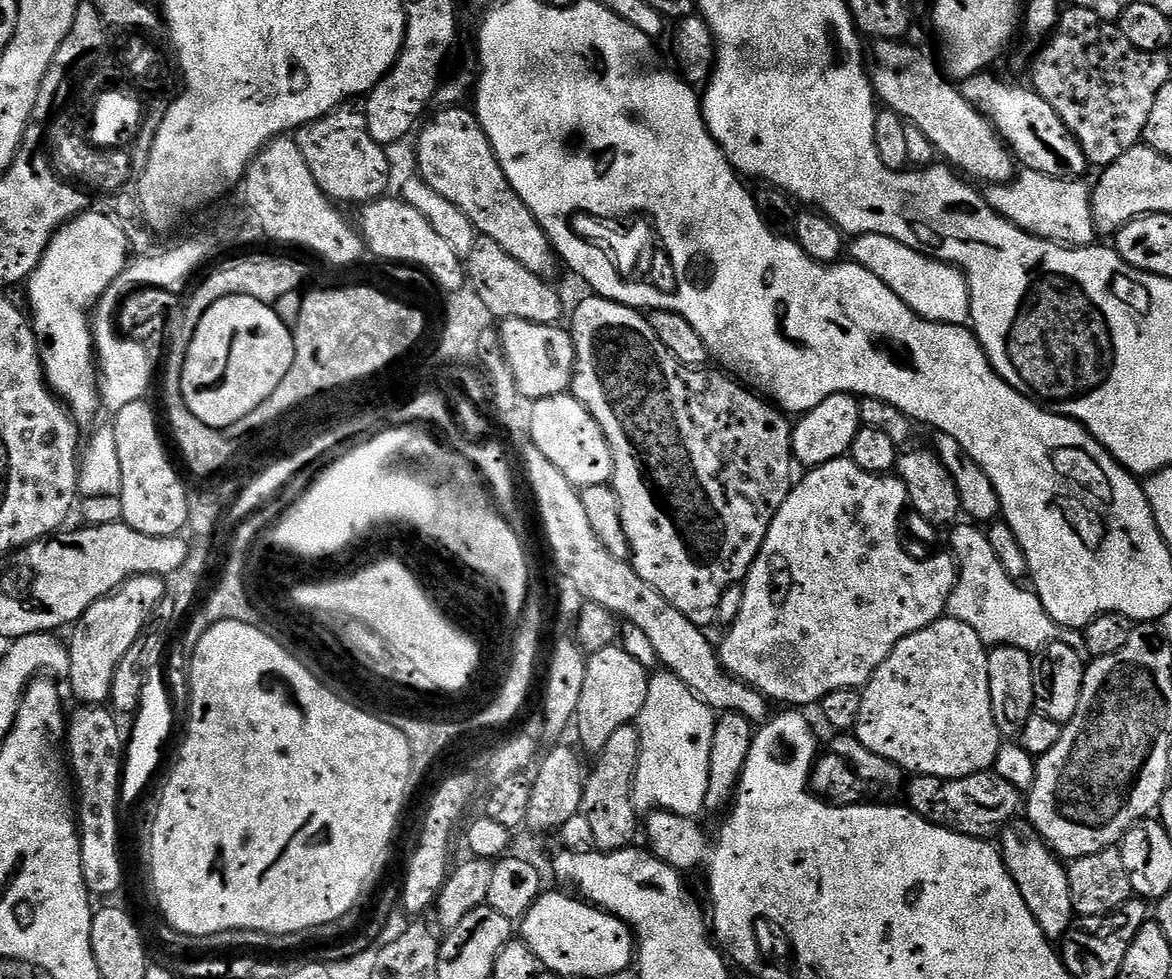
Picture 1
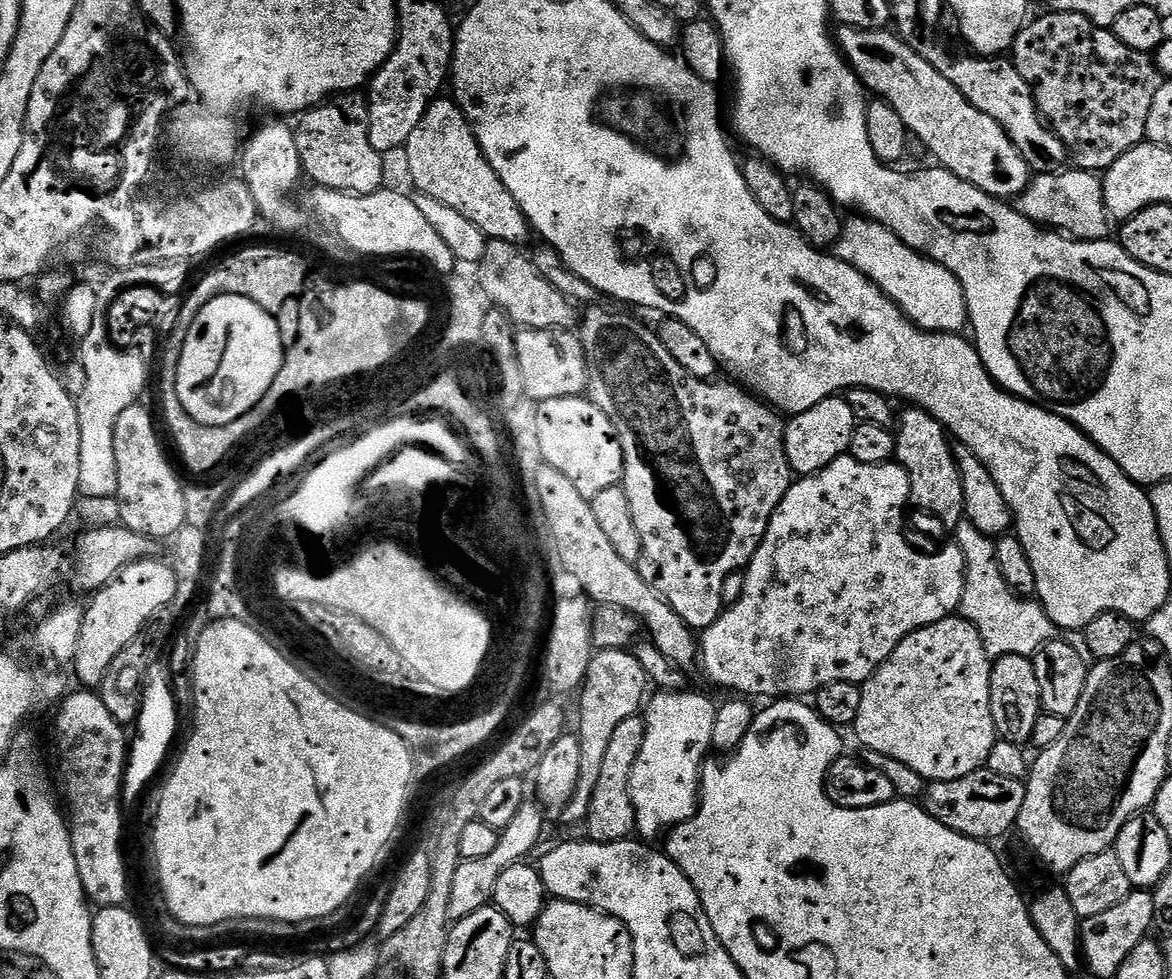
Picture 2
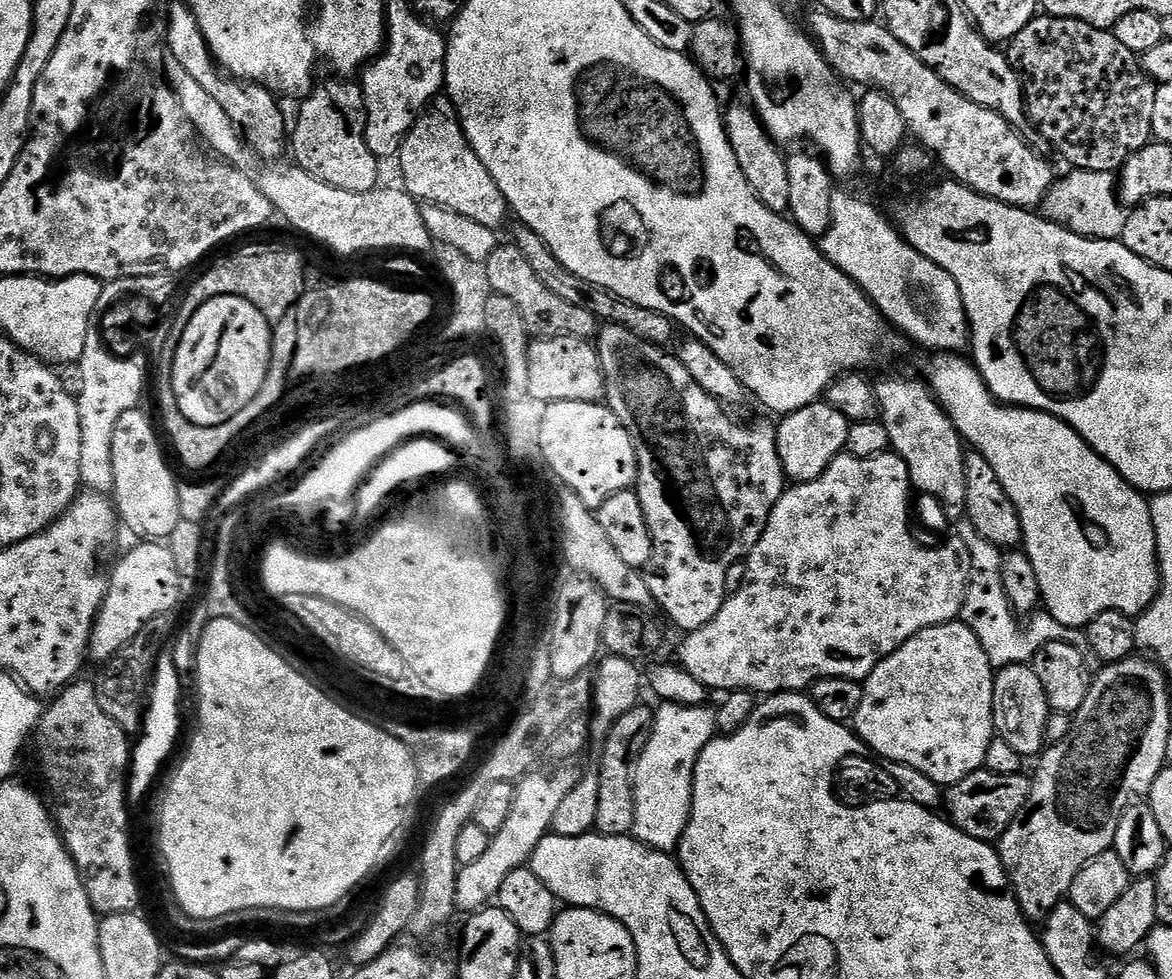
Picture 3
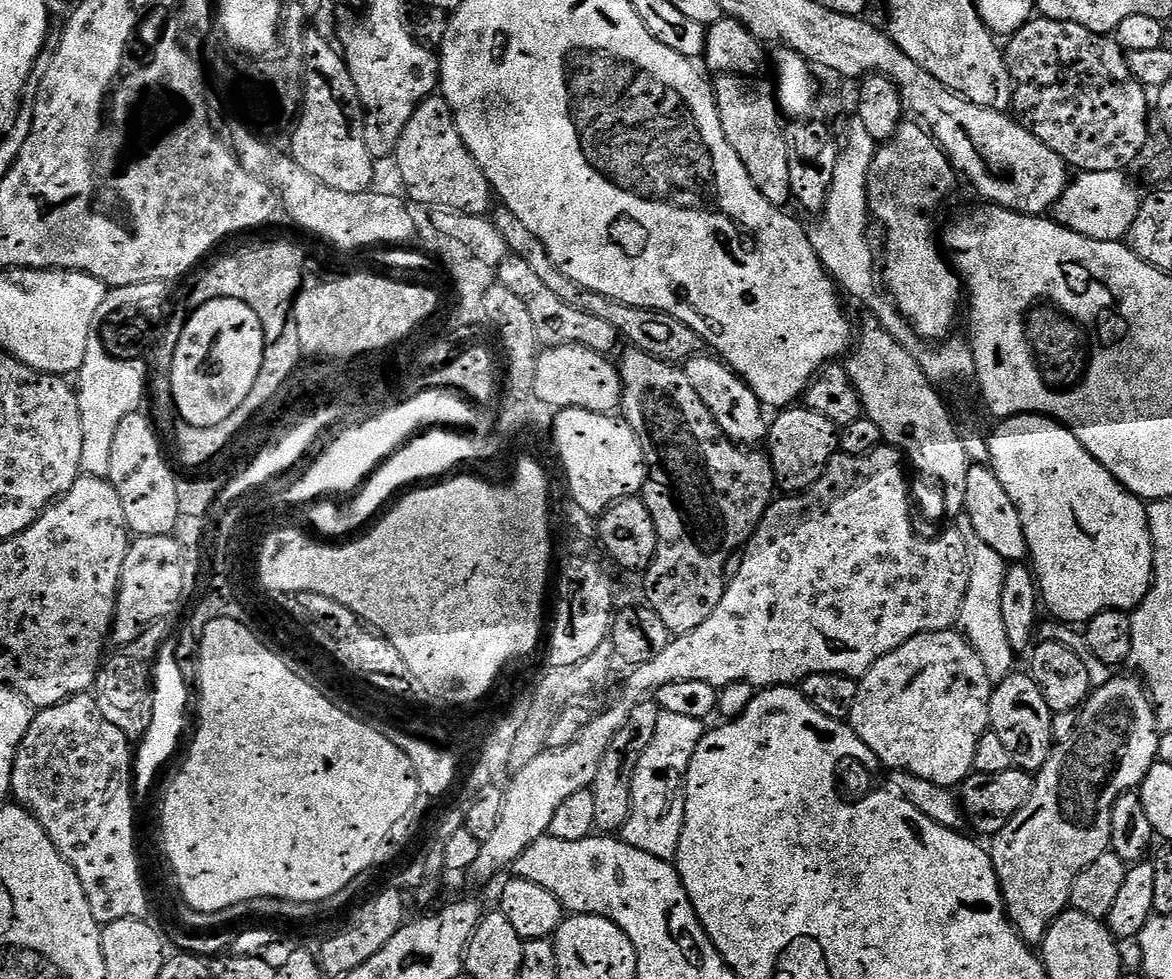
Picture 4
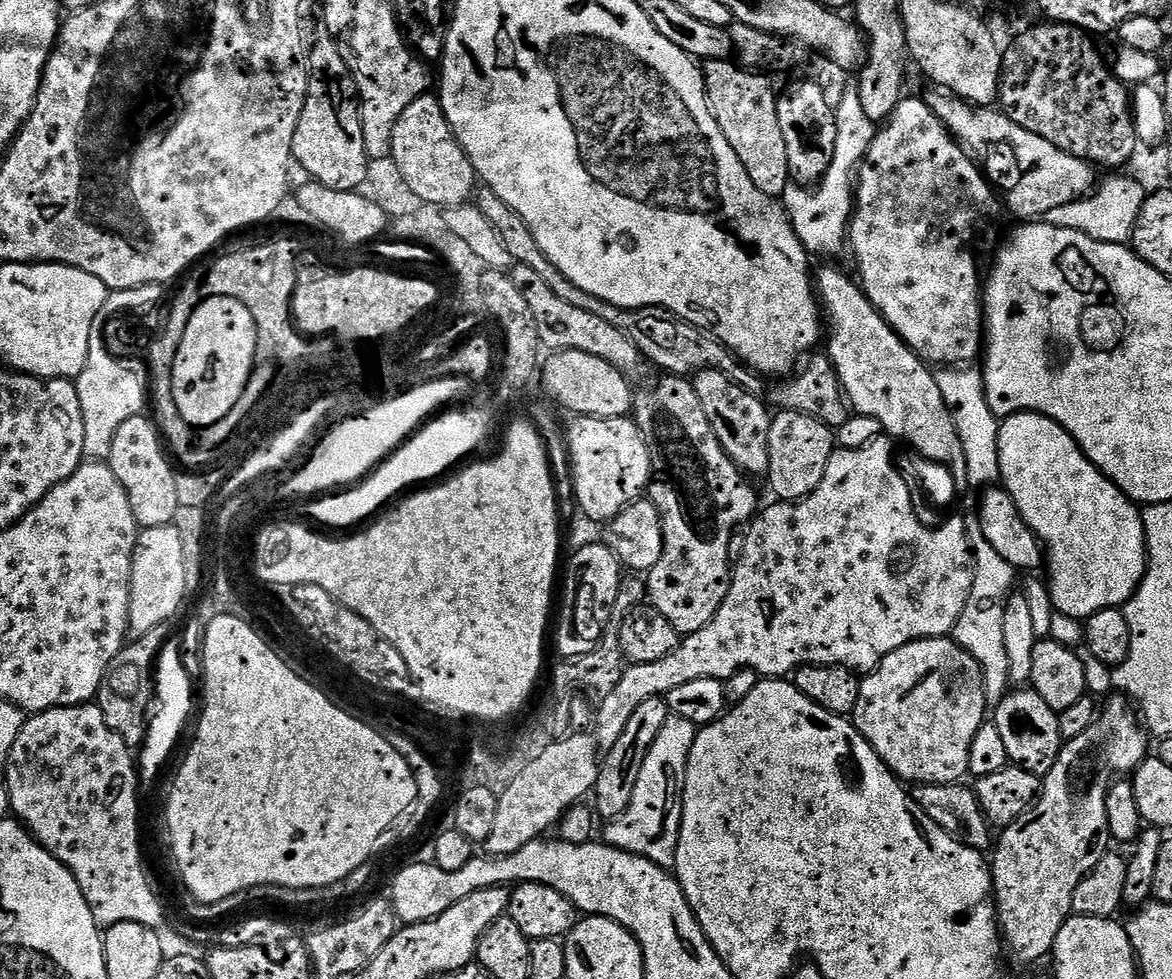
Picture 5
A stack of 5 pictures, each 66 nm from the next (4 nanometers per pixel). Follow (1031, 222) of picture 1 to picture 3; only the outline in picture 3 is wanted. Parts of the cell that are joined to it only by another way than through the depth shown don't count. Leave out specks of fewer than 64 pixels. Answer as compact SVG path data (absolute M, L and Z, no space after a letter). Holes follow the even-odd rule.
M1069 171L1069 176L1064 176L1053 183L1052 188L1044 196L1042 215L1045 220L1053 220L1055 224L1062 224L1074 234L1088 236L1092 240L1120 240L1126 230L1128 212L1125 205L1120 203L1118 180L1111 172L1081 172Z

